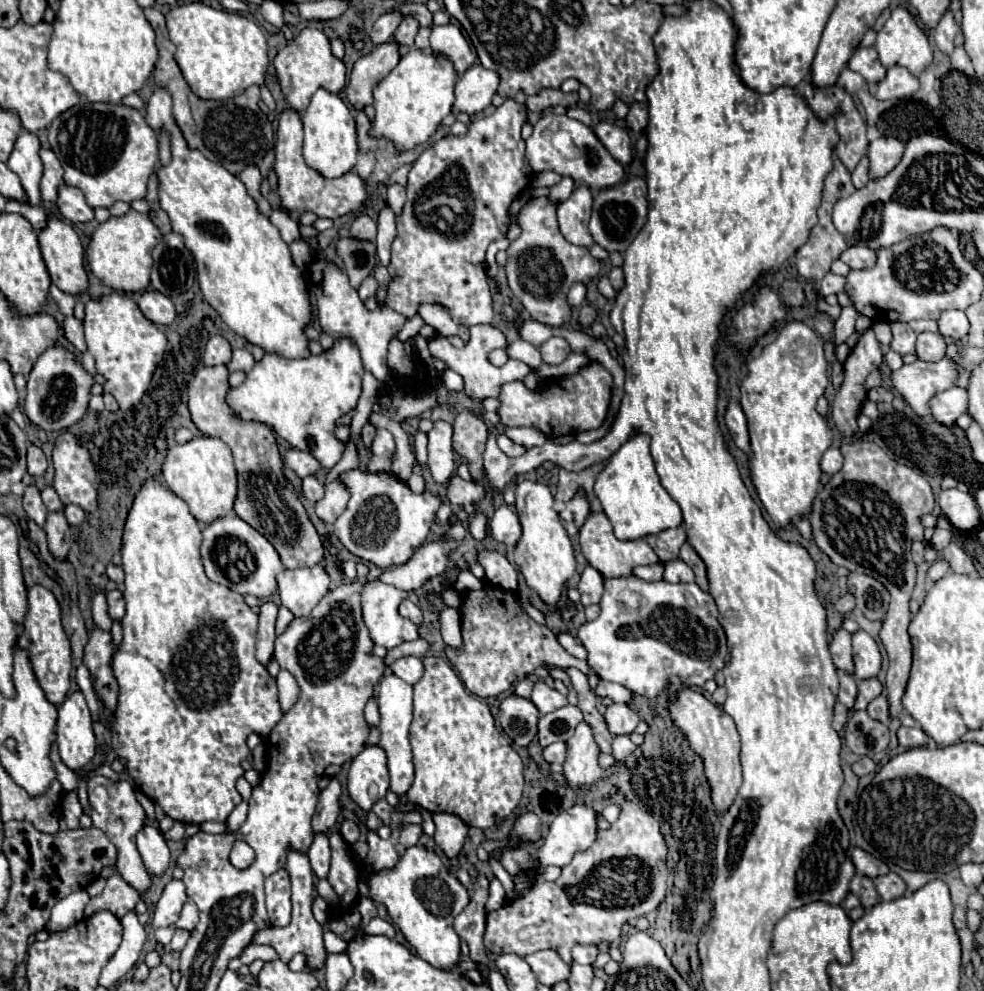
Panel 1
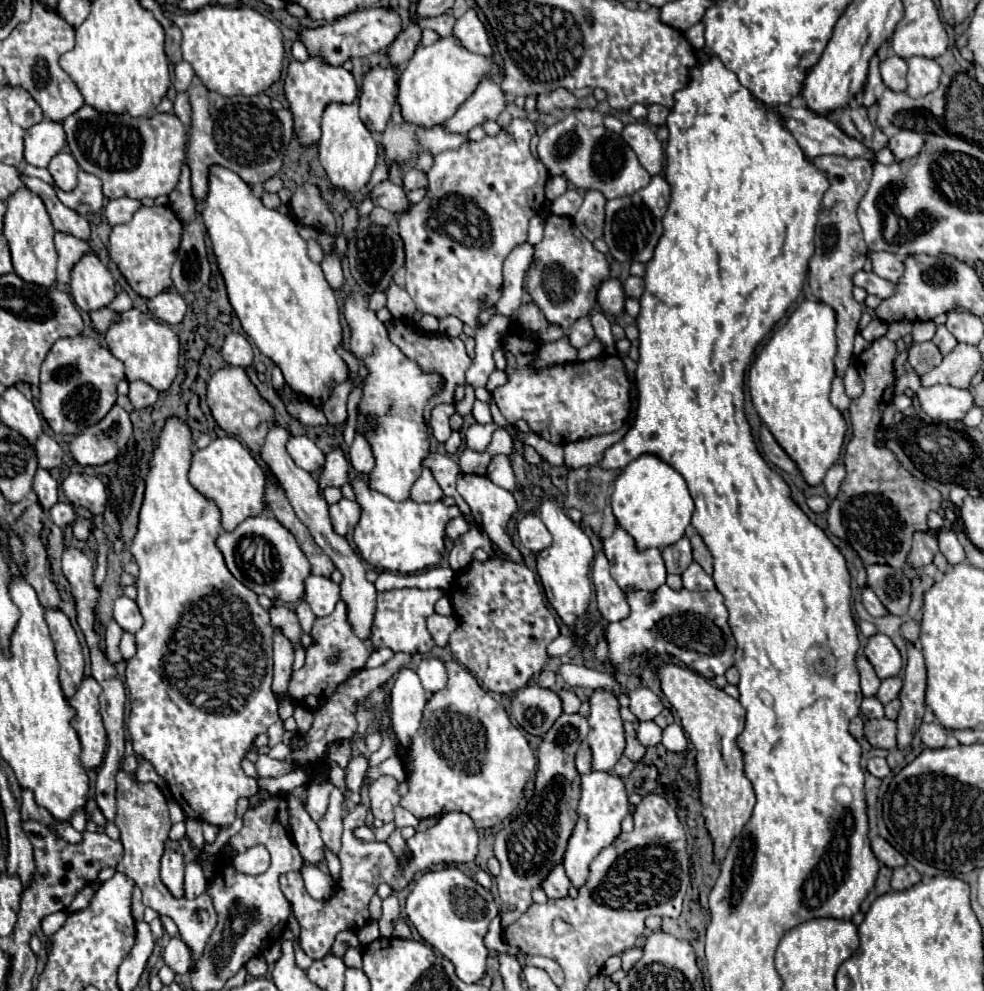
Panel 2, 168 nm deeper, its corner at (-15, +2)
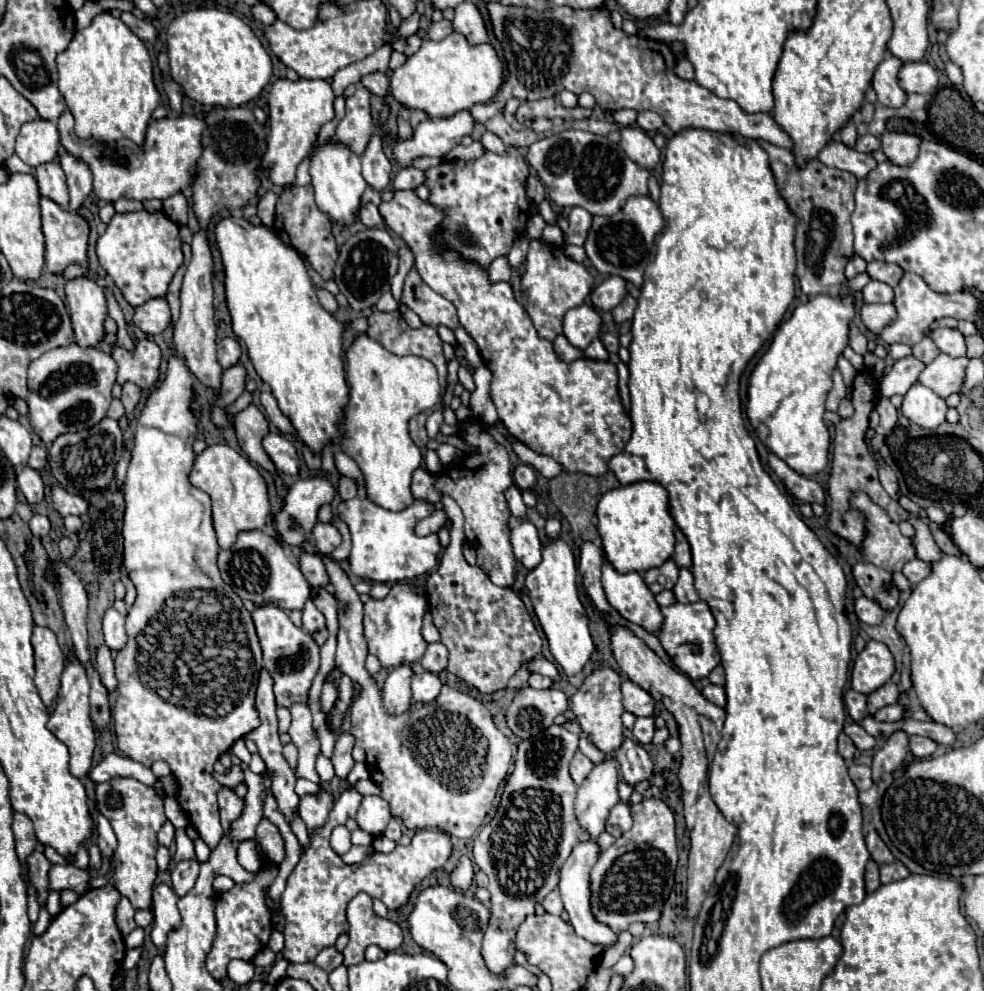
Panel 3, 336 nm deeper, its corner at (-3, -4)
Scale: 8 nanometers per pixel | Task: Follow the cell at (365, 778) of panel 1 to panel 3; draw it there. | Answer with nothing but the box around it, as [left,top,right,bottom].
[356,797,390,837]

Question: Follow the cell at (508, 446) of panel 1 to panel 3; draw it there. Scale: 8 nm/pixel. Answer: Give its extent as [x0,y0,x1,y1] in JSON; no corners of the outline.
[516,465,536,489]

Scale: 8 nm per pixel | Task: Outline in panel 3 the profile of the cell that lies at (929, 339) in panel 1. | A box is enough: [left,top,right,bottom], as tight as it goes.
[912,335,940,365]

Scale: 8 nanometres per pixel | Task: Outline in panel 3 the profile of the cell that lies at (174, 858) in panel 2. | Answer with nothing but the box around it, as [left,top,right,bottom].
[152,883,180,953]

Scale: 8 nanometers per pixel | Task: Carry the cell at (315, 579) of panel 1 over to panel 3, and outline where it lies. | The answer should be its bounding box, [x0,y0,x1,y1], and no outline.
[302,599,326,633]

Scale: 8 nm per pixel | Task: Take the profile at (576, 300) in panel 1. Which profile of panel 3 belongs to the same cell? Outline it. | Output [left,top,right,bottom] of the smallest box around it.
[584,339,608,361]

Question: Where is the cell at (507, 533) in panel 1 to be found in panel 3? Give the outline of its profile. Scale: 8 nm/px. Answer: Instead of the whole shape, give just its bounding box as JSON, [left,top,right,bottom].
[510,521,540,569]

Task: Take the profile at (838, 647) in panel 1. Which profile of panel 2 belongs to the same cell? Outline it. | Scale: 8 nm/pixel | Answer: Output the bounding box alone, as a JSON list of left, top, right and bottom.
[856,655,880,697]

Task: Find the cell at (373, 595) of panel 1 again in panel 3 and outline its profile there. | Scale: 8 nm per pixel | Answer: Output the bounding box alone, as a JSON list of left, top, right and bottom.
[364,583,428,667]

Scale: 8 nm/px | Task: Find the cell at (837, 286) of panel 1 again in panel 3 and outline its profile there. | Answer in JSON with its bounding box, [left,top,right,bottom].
[862,281,892,303]

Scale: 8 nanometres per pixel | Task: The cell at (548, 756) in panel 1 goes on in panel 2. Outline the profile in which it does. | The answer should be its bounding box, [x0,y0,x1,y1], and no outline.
[576,741,592,775]

